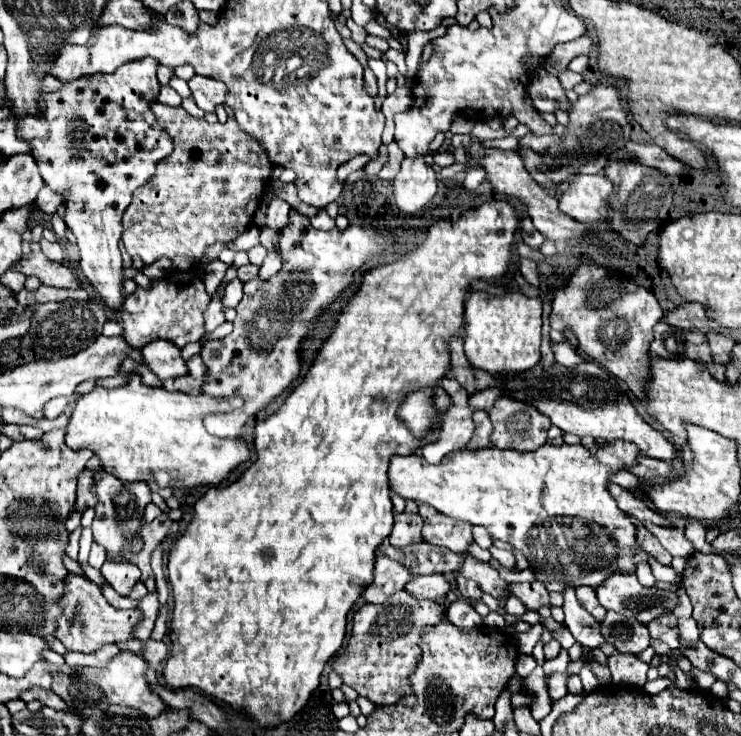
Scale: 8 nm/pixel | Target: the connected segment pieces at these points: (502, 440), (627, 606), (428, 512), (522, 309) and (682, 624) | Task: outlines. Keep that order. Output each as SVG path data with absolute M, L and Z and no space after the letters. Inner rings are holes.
M500 397L490 409L490 421L494 431L490 441L500 449L516 449L516 451L532 451L546 443L546 433L551 427L548 417L540 417L532 405L524 405L522 401L510 401L508 397Z
M612 573L594 591L604 609L616 611L624 617L634 617L644 623L670 613L678 603L674 591L644 587L638 583L636 575L626 573Z
M418 505L420 517L424 519L422 537L432 545L446 547L454 553L468 553L472 545L472 525L466 521L456 521L452 517L444 517L436 513L430 505Z
M472 291L466 307L466 337L464 349L470 363L476 369L488 373L526 371L540 363L540 341L542 341L542 299L526 297L520 291L506 295L488 295L484 291Z
M692 617L678 619L677 625L680 629L680 637L686 645L692 645L700 639L700 629L698 629L698 625Z

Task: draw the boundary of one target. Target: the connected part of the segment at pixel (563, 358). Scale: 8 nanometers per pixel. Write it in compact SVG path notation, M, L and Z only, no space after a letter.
M550 341L550 349L552 349L552 353L554 353L554 359L556 359L560 365L564 365L564 367L568 367L568 365L578 365L578 363L584 361L584 359L576 353L576 349L572 349L568 343L554 343L554 341Z

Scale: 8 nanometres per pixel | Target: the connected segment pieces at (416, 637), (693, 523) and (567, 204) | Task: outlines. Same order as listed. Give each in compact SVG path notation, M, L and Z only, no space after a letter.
M404 591L394 593L392 599L400 599L400 603L366 603L354 613L350 643L332 663L332 669L342 677L344 685L376 705L394 705L400 697L410 693L408 675L416 669L420 657L420 633L424 625L434 625L440 617L446 617L446 607L434 601L418 601Z
M685 518L686 526L684 534L686 538L692 543L692 547L700 553L706 555L718 555L718 551L712 547L712 543L708 543L705 539L705 529L700 521L693 518Z
M576 175L570 187L558 197L558 209L580 223L608 221L608 195L612 183L602 175Z

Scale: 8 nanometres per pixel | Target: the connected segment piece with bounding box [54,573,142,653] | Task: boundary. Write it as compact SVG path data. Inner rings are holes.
M66 573L64 577L64 595L60 597L60 605L64 607L62 617L56 619L56 631L54 637L62 641L62 645L68 651L82 651L82 653L92 653L100 649L104 643L118 643L118 641L128 641L132 639L132 631L138 619L142 619L142 613L136 609L114 609L86 575L78 573ZM76 607L80 607L80 613L76 617Z

